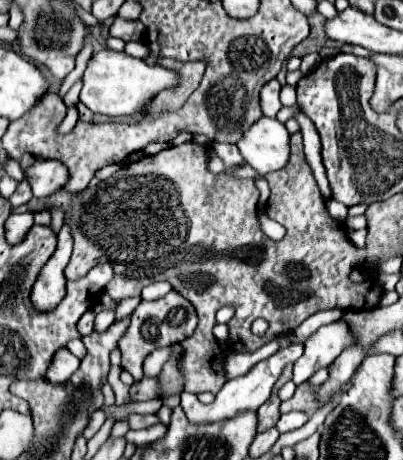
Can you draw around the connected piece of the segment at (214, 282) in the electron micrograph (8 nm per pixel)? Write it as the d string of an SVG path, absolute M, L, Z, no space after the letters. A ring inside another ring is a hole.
M296 132L294 136L290 136L290 160L288 160L288 164L282 168L282 170L278 170L278 172L270 172L270 174L266 174L265 178L268 181L270 190L272 190L272 194L266 204L266 214L272 218L272 220L276 220L276 222L280 222L280 224L284 224L284 228L286 228L286 238L284 240L280 240L280 242L274 242L274 240L270 240L262 230L260 230L260 222L258 222L258 216L256 216L256 200L258 200L258 192L256 192L256 186L254 186L254 180L242 180L242 178L236 178L234 174L214 174L214 172L210 172L208 170L208 160L210 160L210 156L208 156L208 146L204 146L204 144L198 144L198 142L184 142L184 144L180 144L180 146L170 146L168 150L162 150L160 154L154 154L154 156L146 156L146 158L142 158L142 160L138 160L138 162L134 162L134 164L128 164L126 168L122 168L122 170L118 170L116 174L112 174L108 180L104 180L104 182L100 182L94 190L86 190L86 192L82 192L82 194L78 194L80 196L80 200L82 200L82 204L78 206L78 204L74 204L74 196L70 194L70 192L66 192L64 188L60 188L58 192L54 192L52 196L46 196L46 198L32 198L28 204L26 204L26 208L30 210L30 212L38 212L38 210L50 210L50 208L54 208L54 206L60 206L60 208L64 208L66 210L66 214L70 214L70 220L72 220L72 234L74 234L74 252L72 252L72 258L70 258L70 262L68 262L68 266L66 266L66 278L68 280L76 280L76 278L84 278L86 276L86 272L96 264L96 262L110 262L112 266L114 266L114 278L110 280L110 284L106 286L106 294L112 298L112 300L124 300L124 298L128 298L128 296L138 296L138 292L144 288L144 286L148 286L148 284L152 284L152 280L154 282L158 282L158 280L166 280L166 282L170 282L172 284L172 288L176 290L176 292L180 292L186 300L190 300L192 302L192 306L196 308L196 312L202 312L202 308L208 308L208 306L226 306L226 304L232 304L234 308L236 308L236 314L234 314L234 318L228 322L228 328L230 328L230 348L234 350L234 352L252 352L252 350L256 350L256 348L260 348L262 344L266 344L268 340L272 340L274 336L276 336L276 332L292 332L296 326L300 326L308 316L312 316L312 314L316 314L316 312L320 312L320 310L332 310L332 308L340 308L340 310L372 310L372 308L376 308L378 306L378 302L380 302L380 296L382 296L382 286L374 286L374 280L364 280L364 282L360 282L360 286L350 278L350 274L352 274L352 270L356 268L356 260L354 260L354 256L352 256L352 252L354 252L354 244L346 238L346 232L342 230L344 228L344 224L336 224L336 220L332 220L330 216L328 216L328 212L326 212L326 208L324 206L316 206L316 204L312 204L312 200L316 200L316 196L322 196L320 194L320 190L318 190L318 186L316 186L316 180L314 180L314 176L312 176L312 170L310 170L310 166L306 164L306 158L304 158L304 150L302 150L302 136L300 136L300 132ZM288 206L316 206L316 212L312 214L312 216L316 216L316 220L308 220L308 224L296 224L296 214L292 216L290 214L290 208ZM304 238L312 238L310 242L312 244L304 244ZM326 258L348 258L348 262L350 264L354 264L348 272L346 272L346 276L324 276L326 274L326 270L330 268L330 266L326 266L328 264L328 260ZM256 318L264 318L268 324L270 324L270 328L268 328L268 332L264 334L264 336L254 336L252 334L252 330L250 330L250 326L252 326L252 322L256 320Z

